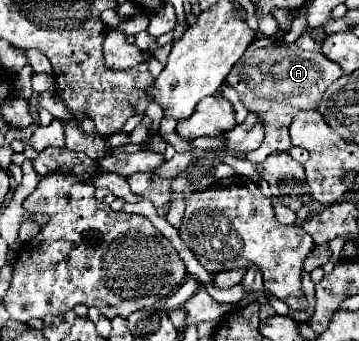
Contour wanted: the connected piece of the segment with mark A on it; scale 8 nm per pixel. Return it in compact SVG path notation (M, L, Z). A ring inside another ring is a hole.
M263 37L255 39L243 53L241 61L233 65L227 77L227 83L237 89L239 99L247 107L247 111L255 113L263 121L265 139L259 149L247 155L247 159L253 163L261 163L273 151L289 151L291 149L289 125L293 117L299 115L299 111L315 109L325 89L341 75L343 75L341 67L329 61L319 49L303 51L295 43L285 43L283 39L275 41L273 45L269 43L265 47Z

